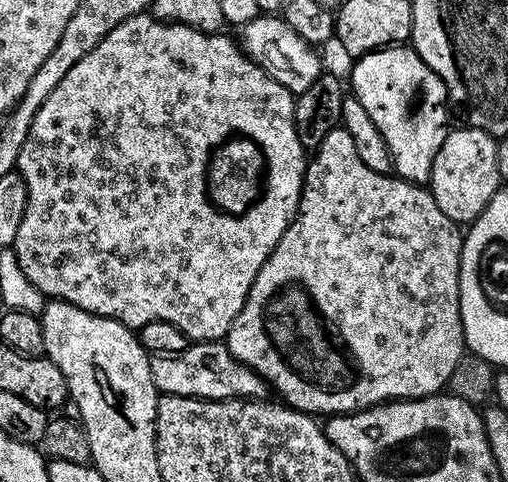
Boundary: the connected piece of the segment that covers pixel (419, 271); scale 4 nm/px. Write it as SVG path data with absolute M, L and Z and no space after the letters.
M344 126L332 128L327 134L327 138L323 138L323 142L312 153L311 159L305 165L305 184L301 188L301 201L297 207L297 217L289 223L288 230L283 234L283 238L279 238L279 242L275 246L273 253L267 258L267 262L263 266L263 270L259 270L257 280L251 286L249 297L245 303L245 308L239 310L239 314L235 318L235 322L231 326L227 343L231 354L239 361L246 364L251 370L255 370L261 375L266 384L274 393L278 392L280 399L284 401L290 408L297 409L298 412L308 412L310 414L318 414L317 412L325 412L324 414L344 414L347 412L362 412L365 408L374 408L377 404L384 404L391 400L417 400L420 396L431 396L440 393L446 387L451 378L451 374L455 370L455 366L466 355L465 331L463 330L463 322L461 321L461 311L459 310L459 266L461 265L461 242L463 239L462 229L459 224L443 214L439 210L439 205L435 202L430 189L420 184L412 184L406 180L402 180L396 174L386 174L371 170L371 166L363 163L363 158L359 158L358 152L355 150L355 141L351 138L351 134L347 134Z

